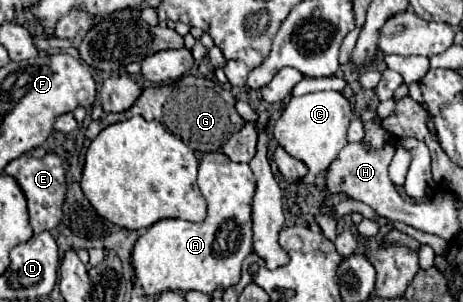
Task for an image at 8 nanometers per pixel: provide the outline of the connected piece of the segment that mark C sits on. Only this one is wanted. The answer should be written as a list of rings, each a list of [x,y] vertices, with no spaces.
[[[318,91],[302,97],[290,97],[280,119],[274,125],[274,137],[278,139],[280,147],[288,151],[288,155],[306,163],[308,175],[302,179],[304,185],[312,187],[316,181],[316,175],[320,175],[344,149],[344,145],[348,143],[346,131],[348,131],[350,119],[352,119],[352,105],[338,91]]]

